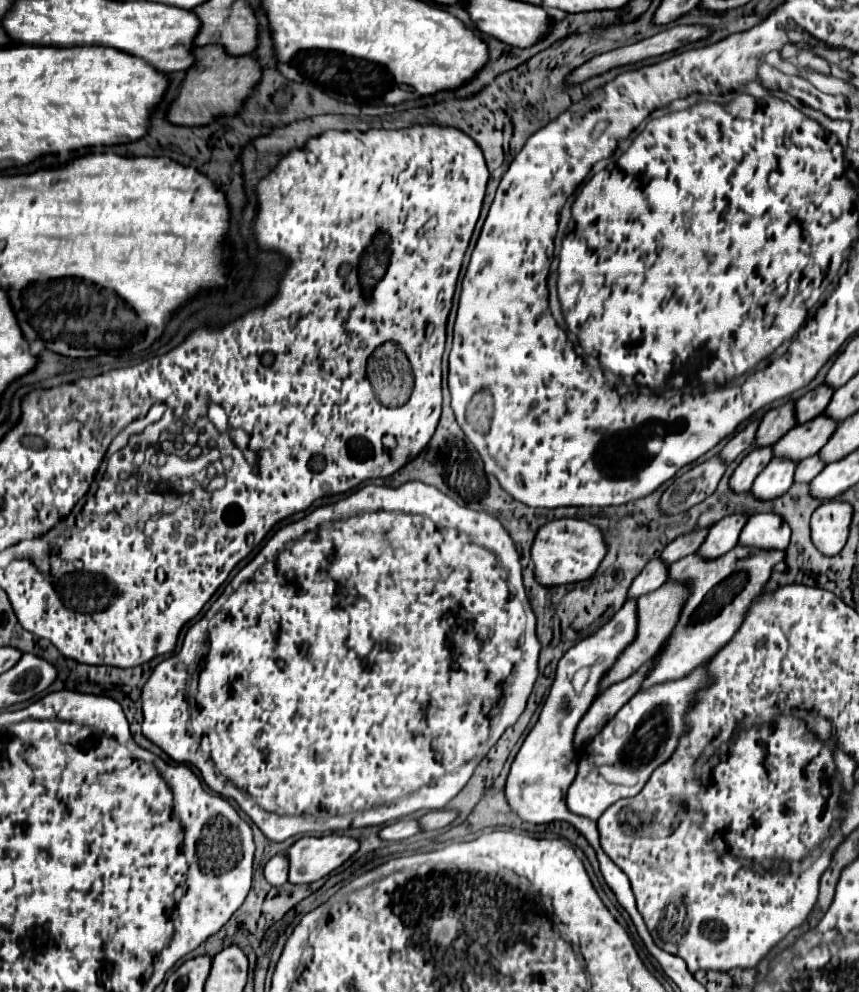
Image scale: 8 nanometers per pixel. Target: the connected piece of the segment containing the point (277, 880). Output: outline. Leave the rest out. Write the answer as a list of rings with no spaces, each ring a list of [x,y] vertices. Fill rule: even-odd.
[[[276,854],[272,856],[266,866],[264,866],[264,878],[272,884],[272,886],[282,886],[288,880],[288,872],[286,872],[286,856],[284,854]]]

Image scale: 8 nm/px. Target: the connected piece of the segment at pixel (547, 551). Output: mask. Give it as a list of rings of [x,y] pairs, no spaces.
[[[562,518],[544,524],[538,530],[536,540],[532,544],[534,572],[544,586],[558,586],[558,584],[570,584],[570,582],[592,578],[604,554],[606,554],[606,546],[604,546],[602,532],[590,522],[574,520],[574,518]]]

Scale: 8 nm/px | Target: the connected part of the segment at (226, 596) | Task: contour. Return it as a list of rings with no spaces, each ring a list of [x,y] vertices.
[[[418,480],[398,488],[366,484],[346,498],[318,506],[304,518],[282,526],[236,576],[202,620],[188,628],[182,648],[152,670],[142,688],[142,732],[174,762],[196,766],[214,792],[234,798],[272,842],[282,842],[304,832],[344,832],[350,828],[386,824],[418,810],[444,808],[466,786],[488,750],[526,708],[526,700],[538,676],[540,642],[534,632],[534,612],[522,584],[518,552],[510,534],[492,516],[465,504],[456,504],[436,486]]]

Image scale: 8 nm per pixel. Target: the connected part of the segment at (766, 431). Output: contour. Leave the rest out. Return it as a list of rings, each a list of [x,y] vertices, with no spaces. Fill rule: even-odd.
[[[794,402],[782,404],[778,408],[772,408],[764,414],[756,438],[754,438],[754,446],[762,448],[762,446],[772,446],[782,434],[786,434],[786,430],[794,428],[796,420],[794,420]]]

